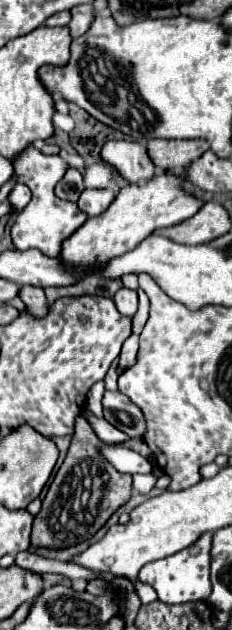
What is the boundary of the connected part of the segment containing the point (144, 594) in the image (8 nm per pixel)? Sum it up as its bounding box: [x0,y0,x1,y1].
[135,583,157,605]

